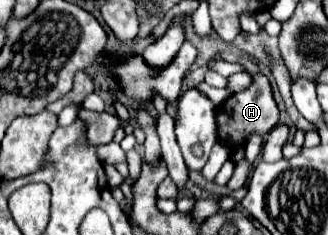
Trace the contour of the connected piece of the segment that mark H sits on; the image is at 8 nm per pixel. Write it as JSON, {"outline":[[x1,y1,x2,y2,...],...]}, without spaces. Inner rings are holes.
{"outline":[[263,73,253,75,253,83,251,83,245,91,233,93,233,95,229,97,227,105,229,105,229,115,231,115,231,119,229,119,229,125,227,125,225,131,223,131,223,105,217,107,217,135,219,135,221,143,223,143,225,147,229,147,229,151,235,151,235,149,239,149,239,147,245,147,245,145,249,143,249,137,251,137,253,133,265,137,265,135,269,135,269,131,271,131,273,127,279,125,279,109,277,109,277,103,275,103,275,99,273,99,271,83,269,83,269,79,267,79]]}

